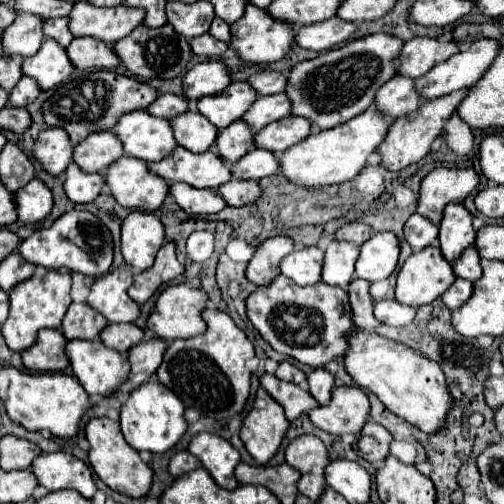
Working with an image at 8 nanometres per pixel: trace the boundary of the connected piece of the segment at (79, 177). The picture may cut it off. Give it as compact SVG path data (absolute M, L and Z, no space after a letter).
M73 162L65 170L63 188L65 188L67 198L75 204L93 202L99 196L103 186L105 186L105 180L101 174L85 174Z

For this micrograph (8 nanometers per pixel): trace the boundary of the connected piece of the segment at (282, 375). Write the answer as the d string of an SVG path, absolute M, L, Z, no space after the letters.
M281 362L279 364L279 368L275 370L275 376L279 378L279 380L287 380L287 382L295 382L297 386L301 386L301 384L305 384L305 374L295 366L295 364L291 364L291 362Z

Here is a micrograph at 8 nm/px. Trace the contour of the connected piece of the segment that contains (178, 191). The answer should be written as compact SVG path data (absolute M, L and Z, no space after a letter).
M169 184L169 194L173 196L175 204L187 212L187 214L213 214L221 212L227 204L217 196L215 190L199 190L199 188L189 188L187 184Z

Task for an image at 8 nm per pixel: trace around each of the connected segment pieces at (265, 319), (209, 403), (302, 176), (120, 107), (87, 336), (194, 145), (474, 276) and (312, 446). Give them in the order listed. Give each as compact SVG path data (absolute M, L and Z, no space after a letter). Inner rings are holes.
M279 276L269 286L257 288L247 300L247 316L261 336L277 350L301 364L321 368L343 356L349 348L347 334L357 330L349 306L349 294L341 288L327 286L325 282L313 286L297 286L293 280ZM345 304L345 308L343 308Z
M205 310L203 320L207 322L207 332L169 344L169 352L165 352L165 360L157 370L157 376L163 386L177 392L185 406L195 406L215 420L231 418L243 412L247 404L251 392L251 370L245 362L255 356L255 348L227 312Z
M367 108L361 116L355 116L353 120L339 124L337 128L309 134L305 140L295 144L293 148L281 152L279 172L291 184L303 186L309 190L353 180L363 170L367 156L371 152L375 152L377 144L381 144L381 140L385 138L387 128L389 128L389 122L381 120L381 116L377 116L377 112L373 112L373 108Z
M95 70L95 72L77 74L75 78L59 86L51 94L51 98L43 102L41 110L43 110L43 120L49 128L63 128L69 134L71 144L79 144L91 132L111 130L119 116L133 110L145 110L155 98L157 98L157 90L151 88L149 84L107 70Z
M71 304L65 314L65 324L61 326L61 332L67 340L95 340L101 330L105 330L109 322L105 316L95 312L89 304Z
M183 112L171 120L175 142L195 154L205 152L213 146L213 136L217 136L217 128L205 120L199 112Z
M469 246L463 254L461 254L461 258L457 260L457 262L453 262L453 270L455 270L455 274L459 276L459 278L463 278L463 280L469 280L469 282L475 282L475 280L479 280L481 278L481 274L483 274L483 270L481 270L481 266L479 266L479 252L477 252L477 248L475 246Z
M311 434L299 436L287 446L285 460L301 472L301 480L297 484L299 492L317 502L327 488L325 468L331 462L325 444Z

